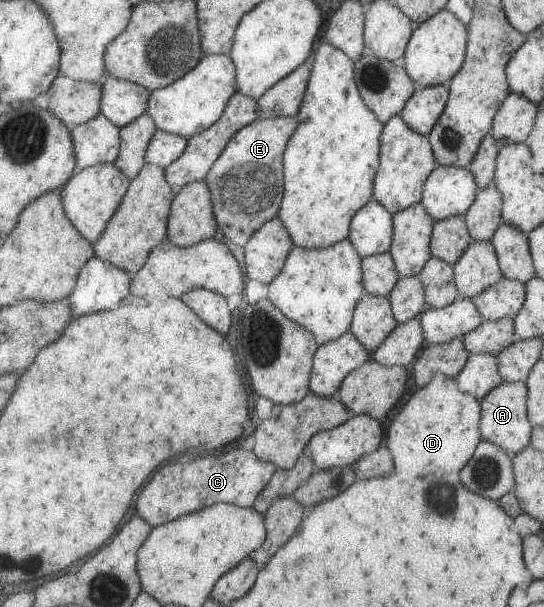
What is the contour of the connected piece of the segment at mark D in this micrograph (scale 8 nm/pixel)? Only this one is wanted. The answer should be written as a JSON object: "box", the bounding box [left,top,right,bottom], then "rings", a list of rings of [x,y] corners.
{"box":[386,373,481,478],"rings":[[[441,373],[432,375],[427,386],[413,392],[387,428],[386,446],[389,446],[388,451],[395,458],[393,478],[423,478],[423,474],[431,474],[431,470],[447,470],[447,474],[457,474],[467,464],[467,458],[471,458],[481,440],[478,431],[480,412],[480,401],[472,394],[461,392],[455,379]]]}

